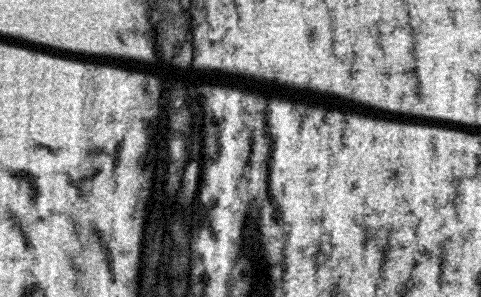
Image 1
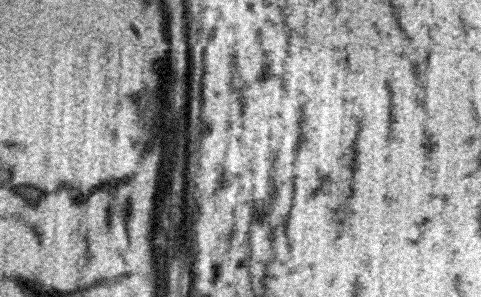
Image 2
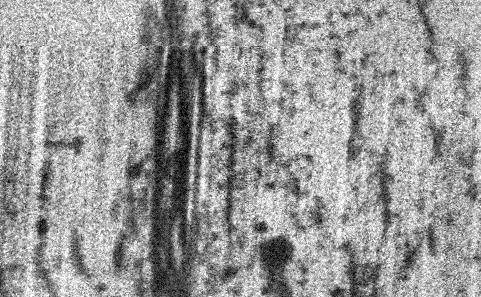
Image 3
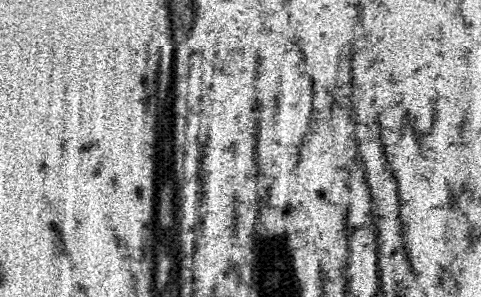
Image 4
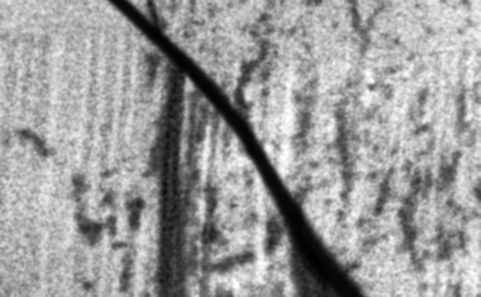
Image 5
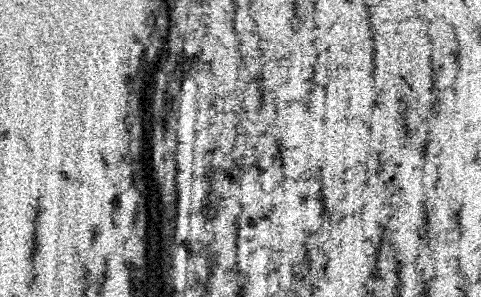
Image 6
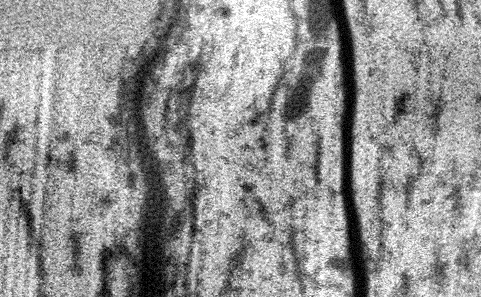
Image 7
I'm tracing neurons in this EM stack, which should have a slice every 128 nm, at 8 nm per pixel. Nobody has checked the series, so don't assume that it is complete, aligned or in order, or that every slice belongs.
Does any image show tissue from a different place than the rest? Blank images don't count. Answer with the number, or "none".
none

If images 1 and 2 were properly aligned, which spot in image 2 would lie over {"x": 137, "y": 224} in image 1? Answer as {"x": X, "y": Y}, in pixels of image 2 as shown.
{"x": 135, "y": 236}

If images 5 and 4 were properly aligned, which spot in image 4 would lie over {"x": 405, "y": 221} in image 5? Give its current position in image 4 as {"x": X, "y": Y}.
{"x": 417, "y": 210}

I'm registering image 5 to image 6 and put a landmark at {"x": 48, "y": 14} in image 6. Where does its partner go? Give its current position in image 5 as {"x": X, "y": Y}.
{"x": 61, "y": 2}

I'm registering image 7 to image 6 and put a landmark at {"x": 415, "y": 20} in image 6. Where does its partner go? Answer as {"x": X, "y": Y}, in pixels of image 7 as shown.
{"x": 401, "y": 21}

